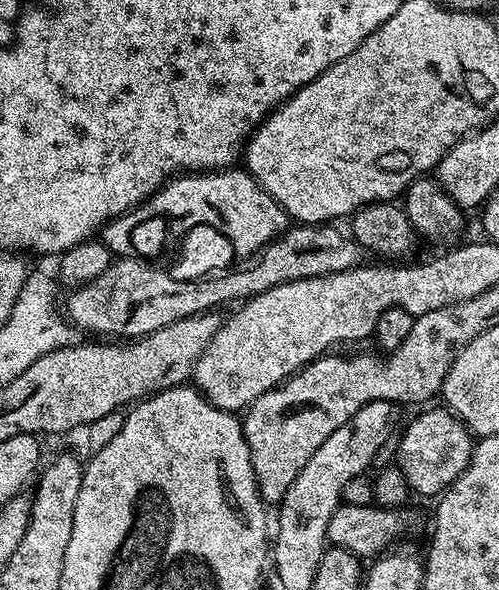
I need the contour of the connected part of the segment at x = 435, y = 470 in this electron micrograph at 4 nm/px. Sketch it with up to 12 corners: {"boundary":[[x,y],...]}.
{"boundary":[[445,408],[399,437],[411,491],[441,495],[464,472],[472,435]]}

